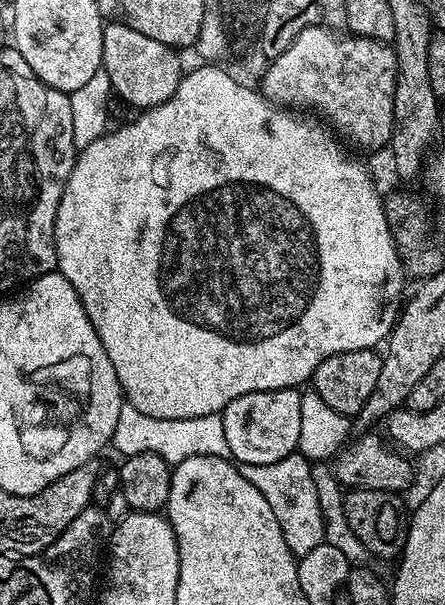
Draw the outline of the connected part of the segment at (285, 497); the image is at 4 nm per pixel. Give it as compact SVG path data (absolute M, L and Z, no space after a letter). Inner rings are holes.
M299 454L282 458L282 462L274 462L266 466L245 464L244 476L258 490L262 490L262 498L270 502L270 510L274 510L274 518L278 518L278 526L282 526L282 534L286 538L286 546L290 546L292 555L299 558L310 554L314 546L325 543L322 510L318 504L318 490L310 478L311 463Z

